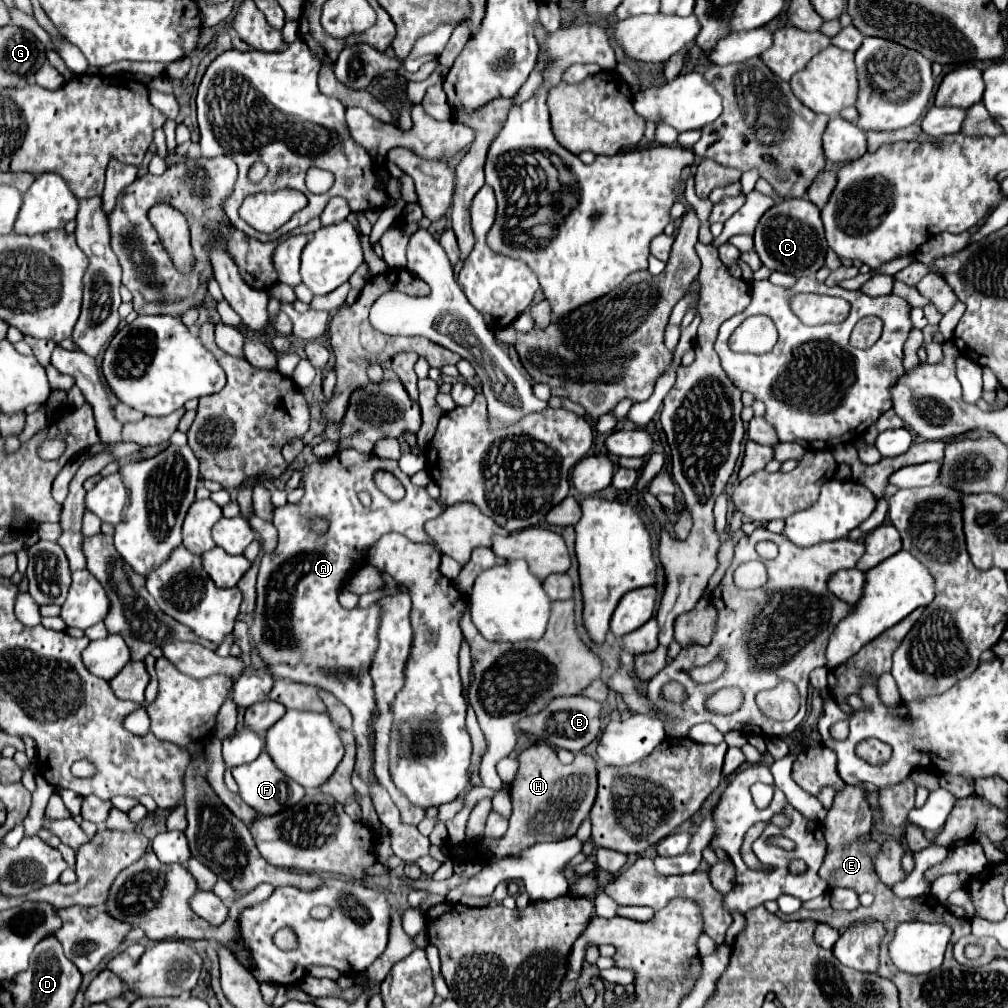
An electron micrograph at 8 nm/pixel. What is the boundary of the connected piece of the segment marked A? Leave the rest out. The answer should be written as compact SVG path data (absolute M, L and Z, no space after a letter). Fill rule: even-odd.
M340 450L332 456L318 458L316 462L308 464L302 470L302 486L304 486L304 496L302 500L292 506L286 504L284 508L274 510L274 526L278 530L278 546L272 554L262 556L260 560L260 572L258 572L258 600L256 600L256 610L254 610L254 620L250 624L250 636L254 642L254 648L260 652L264 662L268 664L268 670L274 678L288 678L292 682L302 682L310 684L316 688L324 688L332 692L342 704L348 706L348 710L354 716L354 736L358 744L358 758L356 758L356 768L360 776L366 782L376 780L372 772L372 758L368 754L368 722L372 718L372 712L376 708L376 698L374 698L374 686L372 678L368 674L374 652L376 652L376 630L378 630L378 620L380 620L380 608L374 604L370 608L354 608L346 610L338 602L338 592L346 584L346 580L366 564L366 550L382 536L388 532L400 532L412 542L424 542L432 544L432 540L424 532L424 522L430 518L436 518L442 512L442 504L426 494L424 488L414 486L410 478L398 468L396 460L390 458L380 458L376 454L360 454L358 450ZM376 470L388 470L400 478L402 486L406 488L406 496L398 502L392 502L388 496L384 496L376 486L374 486L374 472ZM366 490L372 496L372 504L364 506L358 498L358 492ZM312 516L324 516L328 518L330 526L328 532L318 536L308 530L306 520Z

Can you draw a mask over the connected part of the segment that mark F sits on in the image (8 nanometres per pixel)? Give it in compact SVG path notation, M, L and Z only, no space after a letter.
M262 752L260 758L256 758L256 762L250 762L248 766L234 768L232 776L240 788L238 792L240 792L242 800L262 816L278 814L280 810L300 802L300 798L304 796L304 788L298 782L294 782L292 778L288 778L286 774L280 774L280 770L276 770L276 764L272 762L272 758L266 752Z

